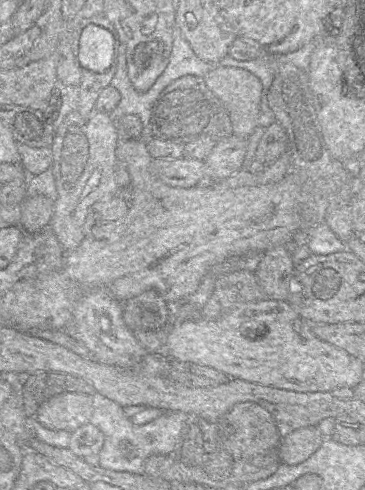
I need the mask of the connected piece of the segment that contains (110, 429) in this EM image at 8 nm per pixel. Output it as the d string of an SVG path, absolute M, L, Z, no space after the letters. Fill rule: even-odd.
M95 392L93 414L90 422L104 434L104 444L99 452L99 466L108 470L144 474L145 460L152 455L173 454L182 428L189 414L165 411L157 419L144 425L135 425L124 413L124 407Z

